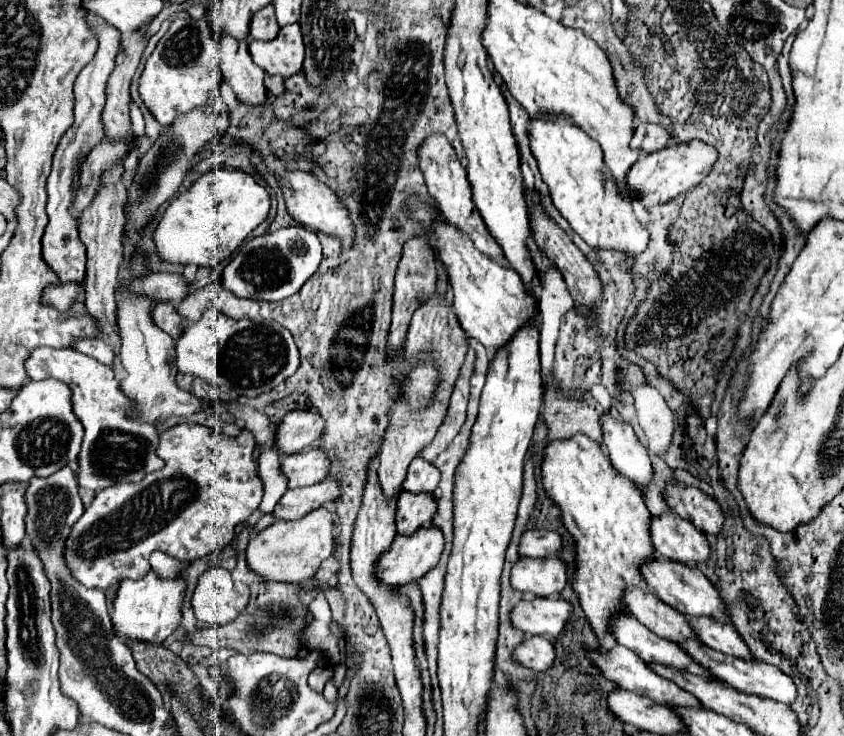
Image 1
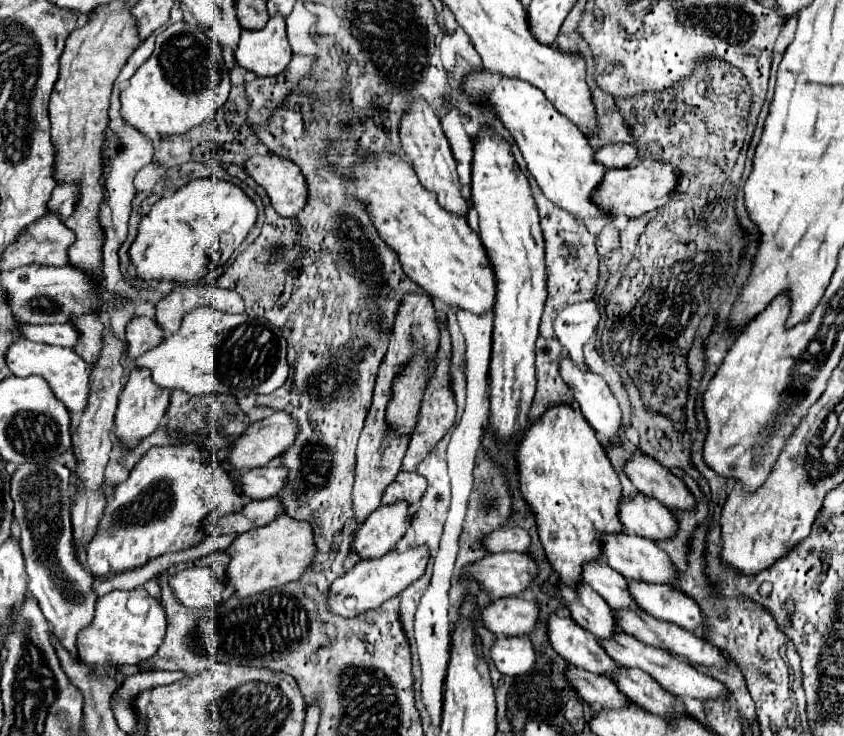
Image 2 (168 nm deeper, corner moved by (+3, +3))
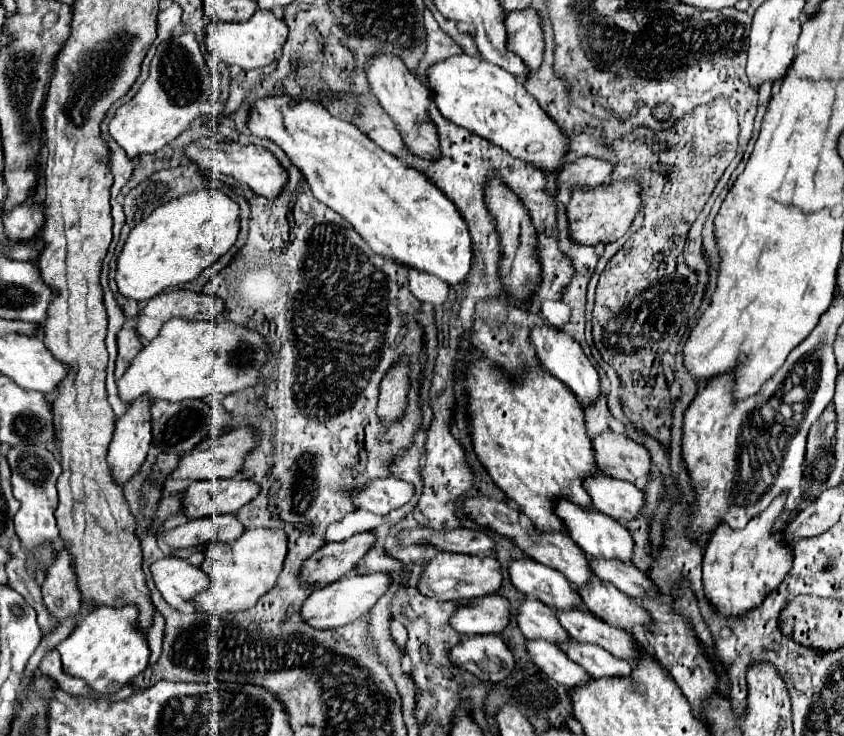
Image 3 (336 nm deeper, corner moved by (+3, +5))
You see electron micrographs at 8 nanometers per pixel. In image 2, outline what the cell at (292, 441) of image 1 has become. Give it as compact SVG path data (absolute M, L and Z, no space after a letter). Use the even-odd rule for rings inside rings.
M273 412L269 418L259 420L247 428L229 446L225 462L235 470L251 470L267 466L273 458L285 452L297 434L297 422L285 412Z

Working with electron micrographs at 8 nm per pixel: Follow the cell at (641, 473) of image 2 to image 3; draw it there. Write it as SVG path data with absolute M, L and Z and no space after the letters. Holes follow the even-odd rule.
M607 432L593 440L593 448L601 472L633 482L639 488L645 486L645 480L651 476L651 456L643 444L629 436Z

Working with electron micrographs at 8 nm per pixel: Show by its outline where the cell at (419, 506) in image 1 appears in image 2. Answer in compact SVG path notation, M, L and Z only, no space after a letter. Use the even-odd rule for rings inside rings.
M395 502L391 506L377 508L353 534L349 548L359 554L361 560L385 556L403 538L411 524L407 510L407 502Z

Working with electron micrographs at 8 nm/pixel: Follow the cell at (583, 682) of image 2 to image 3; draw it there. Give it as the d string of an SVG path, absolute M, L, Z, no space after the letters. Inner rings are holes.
M527 642L527 650L531 654L531 660L557 684L565 686L569 692L577 686L585 686L591 676L575 662L567 658L563 650L559 650L555 644L549 642Z

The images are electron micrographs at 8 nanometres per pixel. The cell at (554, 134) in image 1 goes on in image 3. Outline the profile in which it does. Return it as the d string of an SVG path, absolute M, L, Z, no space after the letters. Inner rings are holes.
M467 54L451 56L435 64L429 68L427 76L435 104L447 120L487 138L489 142L495 142L495 146L515 158L525 160L527 164L533 164L545 176L561 170L569 154L571 138L555 120L547 116L547 112L543 112L539 102L525 90L517 76L485 62L483 58L473 58Z

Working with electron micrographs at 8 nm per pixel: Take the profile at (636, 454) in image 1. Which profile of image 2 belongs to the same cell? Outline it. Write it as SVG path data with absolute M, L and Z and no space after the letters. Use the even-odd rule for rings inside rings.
M569 356L563 358L563 360L559 362L559 366L561 366L559 370L561 370L563 382L565 382L569 388L573 388L575 402L579 404L579 408L581 408L583 416L587 418L587 422L589 422L589 424L593 426L593 430L597 432L597 440L599 440L601 444L607 444L607 438L609 438L609 442L615 444L615 442L619 440L619 430L621 430L623 422L621 422L619 404L617 404L615 396L611 394L607 382L605 382L601 376L593 374L589 368L587 368L587 370L581 370Z

